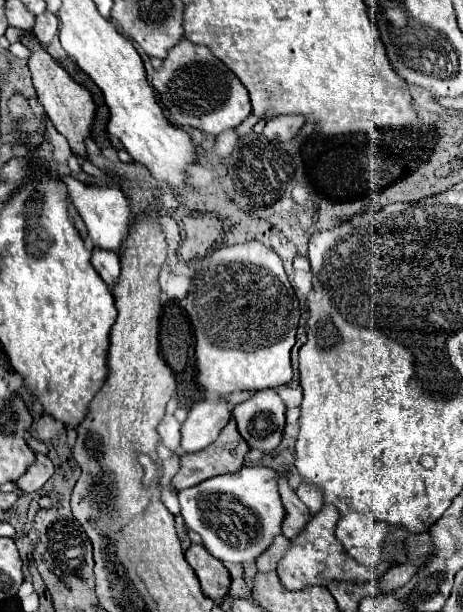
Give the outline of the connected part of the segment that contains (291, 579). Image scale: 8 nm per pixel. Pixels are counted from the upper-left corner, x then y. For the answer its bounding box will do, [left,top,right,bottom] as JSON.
[278,505,388,591]

